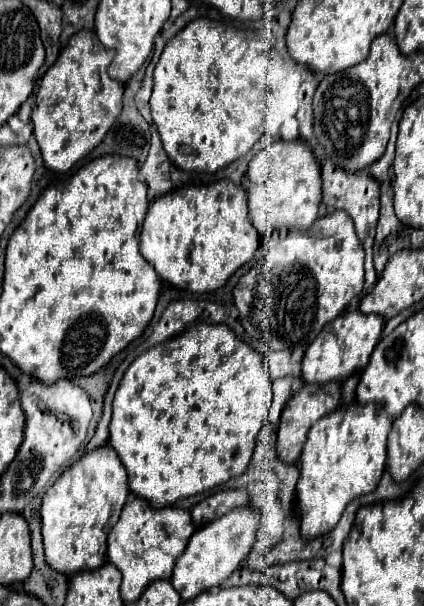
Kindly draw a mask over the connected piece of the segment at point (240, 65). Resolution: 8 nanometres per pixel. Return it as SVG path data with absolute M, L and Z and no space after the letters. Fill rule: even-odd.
M198 18L198 20L192 20L192 22L190 22L190 24L188 24L188 26L186 26L186 28L184 28L184 30L182 30L182 32L178 32L178 34L176 34L176 36L174 36L174 38L172 38L172 40L170 40L170 42L168 42L168 44L166 44L166 46L164 46L164 52L162 52L162 56L160 56L160 60L158 60L158 64L156 64L156 68L154 68L154 90L152 90L152 96L150 96L150 114L152 114L152 120L154 120L154 124L156 124L156 128L158 128L158 134L160 134L160 138L162 138L162 144L164 144L164 150L166 150L166 152L168 152L168 158L170 158L170 160L172 160L172 164L176 164L176 168L184 168L184 172L218 172L218 170L222 170L222 168L224 168L224 166L228 166L228 164L232 164L232 162L236 162L236 160L238 160L238 158L242 158L242 156L244 156L244 154L246 154L246 152L248 152L248 150L250 150L250 148L252 148L252 146L254 146L254 144L256 144L256 142L258 142L258 140L260 140L260 138L262 138L262 136L264 136L264 134L270 134L270 136L274 136L274 134L278 134L278 132L280 132L280 128L282 128L282 124L284 124L284 122L286 122L286 120L288 120L288 118L292 118L292 116L294 116L294 114L296 114L296 110L298 110L298 106L300 106L300 98L298 98L298 88L300 88L300 84L302 84L302 78L300 78L300 72L298 72L298 70L294 70L294 68L290 68L290 66L288 66L288 64L284 64L284 62L282 62L282 60L278 60L278 58L276 58L276 54L274 54L274 50L272 50L272 46L270 46L270 44L268 44L268 42L266 42L266 38L264 38L264 36L262 36L262 34L260 34L260 32L256 32L256 30L236 30L236 28L230 28L230 26L226 26L226 24L222 24L222 22L214 22L214 20L208 20L208 18ZM270 108L278 108L278 132L276 132L276 122L274 122L274 126L272 126L272 128L274 128L274 130L272 130L272 128L270 128L270 122L266 122L266 118L268 118L268 114L270 114Z

